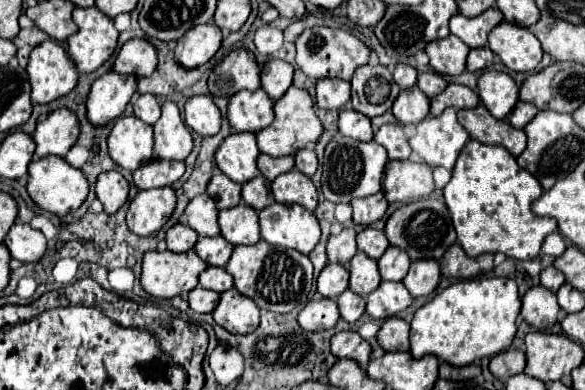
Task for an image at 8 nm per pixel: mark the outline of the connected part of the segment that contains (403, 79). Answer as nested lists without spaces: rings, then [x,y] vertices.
[[[397,64],[395,72],[393,72],[393,80],[395,80],[395,84],[399,84],[401,90],[413,88],[417,84],[417,70],[407,64]]]

